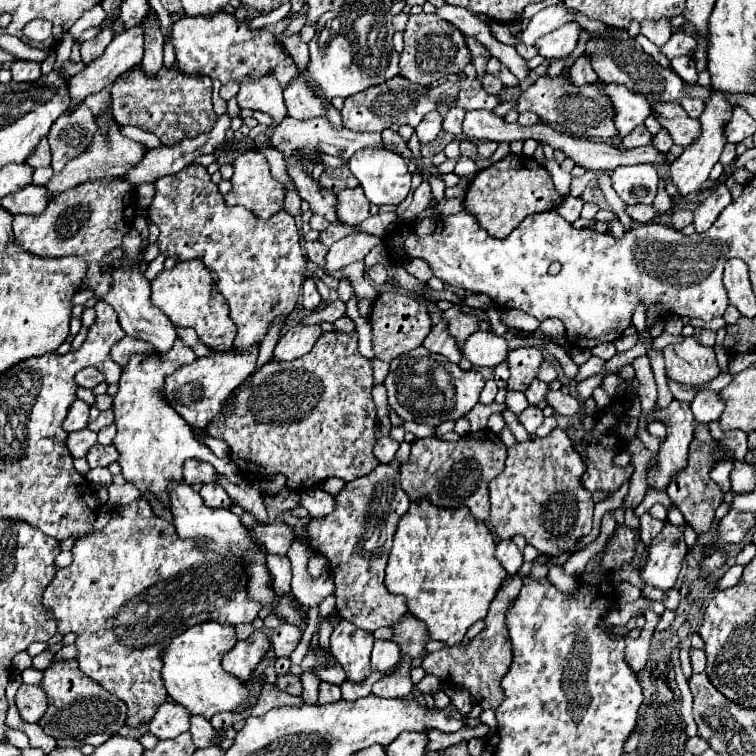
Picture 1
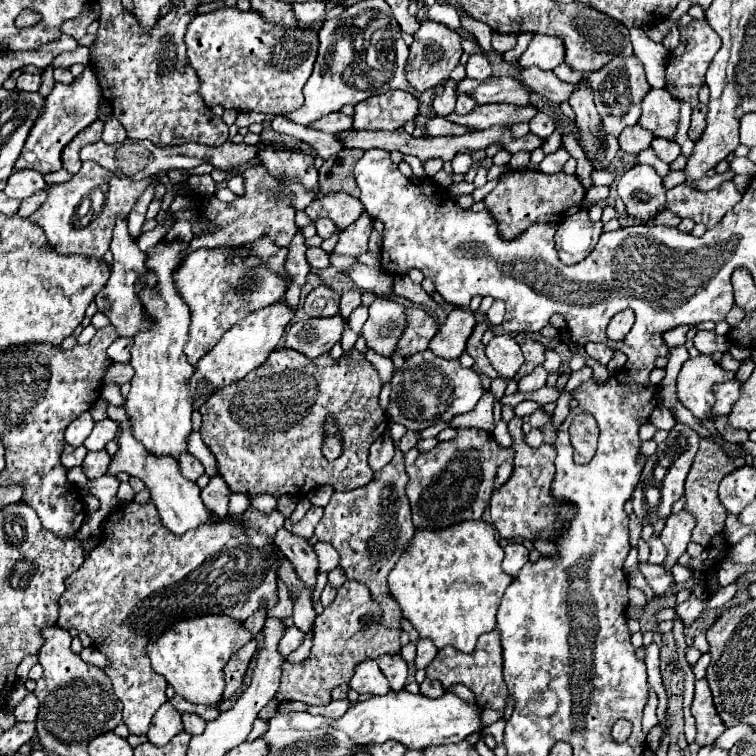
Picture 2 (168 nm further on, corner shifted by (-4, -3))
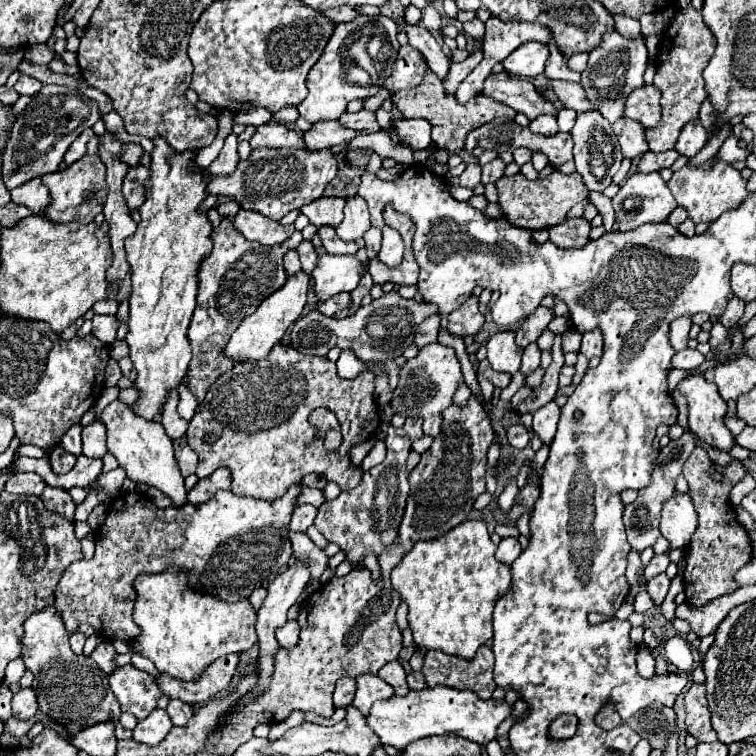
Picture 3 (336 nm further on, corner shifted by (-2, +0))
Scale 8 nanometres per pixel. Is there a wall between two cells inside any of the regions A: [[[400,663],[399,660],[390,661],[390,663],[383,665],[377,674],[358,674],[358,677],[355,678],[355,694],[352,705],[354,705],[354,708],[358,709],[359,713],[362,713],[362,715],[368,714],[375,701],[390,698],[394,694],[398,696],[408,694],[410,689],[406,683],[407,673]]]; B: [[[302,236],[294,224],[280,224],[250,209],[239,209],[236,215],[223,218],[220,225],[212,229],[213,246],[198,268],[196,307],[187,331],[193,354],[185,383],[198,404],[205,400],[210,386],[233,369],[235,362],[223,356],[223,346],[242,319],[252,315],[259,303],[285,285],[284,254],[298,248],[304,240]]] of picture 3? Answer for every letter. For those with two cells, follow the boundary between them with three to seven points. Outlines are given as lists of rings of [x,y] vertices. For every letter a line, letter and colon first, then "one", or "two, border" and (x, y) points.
A: two, border (377, 673), (393, 689), (394, 693)
B: two, border (226, 219), (245, 238), (261, 243), (266, 247), (279, 244), (287, 239), (294, 229)

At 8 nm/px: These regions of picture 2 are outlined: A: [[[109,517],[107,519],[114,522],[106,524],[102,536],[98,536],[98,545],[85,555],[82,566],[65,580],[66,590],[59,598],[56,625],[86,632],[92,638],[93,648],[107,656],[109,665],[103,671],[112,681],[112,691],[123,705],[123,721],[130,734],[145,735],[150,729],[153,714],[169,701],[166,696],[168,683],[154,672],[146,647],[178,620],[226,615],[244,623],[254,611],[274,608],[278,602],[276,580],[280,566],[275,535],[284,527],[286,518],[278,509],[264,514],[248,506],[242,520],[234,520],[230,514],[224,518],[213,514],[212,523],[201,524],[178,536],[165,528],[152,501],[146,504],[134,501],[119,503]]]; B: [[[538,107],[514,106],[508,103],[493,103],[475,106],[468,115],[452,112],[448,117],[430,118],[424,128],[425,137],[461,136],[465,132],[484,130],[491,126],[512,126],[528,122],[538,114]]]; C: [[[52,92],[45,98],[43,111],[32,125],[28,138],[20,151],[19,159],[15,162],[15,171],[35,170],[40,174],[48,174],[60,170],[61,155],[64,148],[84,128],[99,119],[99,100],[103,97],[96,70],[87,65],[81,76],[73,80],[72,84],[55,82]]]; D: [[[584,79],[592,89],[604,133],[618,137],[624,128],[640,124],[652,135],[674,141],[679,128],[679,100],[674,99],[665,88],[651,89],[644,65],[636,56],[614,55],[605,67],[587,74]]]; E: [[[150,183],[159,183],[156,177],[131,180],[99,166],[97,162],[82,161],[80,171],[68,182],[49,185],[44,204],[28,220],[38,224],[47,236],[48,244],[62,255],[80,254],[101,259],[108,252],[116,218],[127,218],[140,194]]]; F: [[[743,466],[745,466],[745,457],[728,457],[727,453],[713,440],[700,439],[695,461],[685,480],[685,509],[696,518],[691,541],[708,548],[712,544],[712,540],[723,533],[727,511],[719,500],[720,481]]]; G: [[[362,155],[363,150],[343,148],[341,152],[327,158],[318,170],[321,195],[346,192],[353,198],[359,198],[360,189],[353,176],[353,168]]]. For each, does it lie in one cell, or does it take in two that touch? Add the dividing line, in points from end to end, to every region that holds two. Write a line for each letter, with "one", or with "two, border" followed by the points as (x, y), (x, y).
A: one
B: two, border (444, 119), (464, 125), (471, 130)
C: one
D: two, border (650, 88), (641, 100), (637, 123)
E: one
F: one
G: one

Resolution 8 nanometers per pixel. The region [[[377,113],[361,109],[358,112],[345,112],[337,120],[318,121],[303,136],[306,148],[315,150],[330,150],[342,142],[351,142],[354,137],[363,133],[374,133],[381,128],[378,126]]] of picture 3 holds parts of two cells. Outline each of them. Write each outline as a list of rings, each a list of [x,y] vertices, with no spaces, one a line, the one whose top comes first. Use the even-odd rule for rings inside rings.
[[[361,109],[358,112],[345,112],[342,116],[337,119],[340,124],[348,127],[349,129],[354,129],[354,131],[361,131],[363,133],[374,133],[379,131],[381,128],[378,126],[377,113],[366,111],[366,109]]]
[[[338,120],[318,121],[303,136],[306,148],[315,150],[330,150],[342,142],[351,142],[354,137],[363,135],[361,131],[354,131],[338,122]]]

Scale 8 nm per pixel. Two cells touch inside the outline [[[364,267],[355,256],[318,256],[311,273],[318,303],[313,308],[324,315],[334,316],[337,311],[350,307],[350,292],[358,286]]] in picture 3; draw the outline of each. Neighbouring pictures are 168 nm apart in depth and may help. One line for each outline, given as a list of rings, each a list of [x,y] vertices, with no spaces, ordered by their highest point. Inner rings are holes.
[[[325,253],[318,256],[311,273],[315,295],[325,301],[340,292],[353,292],[358,286],[364,267],[355,256],[334,256]]]
[[[340,292],[332,297],[329,297],[325,301],[318,300],[313,308],[315,311],[320,311],[324,315],[334,316],[337,311],[350,307],[351,296],[350,293]]]

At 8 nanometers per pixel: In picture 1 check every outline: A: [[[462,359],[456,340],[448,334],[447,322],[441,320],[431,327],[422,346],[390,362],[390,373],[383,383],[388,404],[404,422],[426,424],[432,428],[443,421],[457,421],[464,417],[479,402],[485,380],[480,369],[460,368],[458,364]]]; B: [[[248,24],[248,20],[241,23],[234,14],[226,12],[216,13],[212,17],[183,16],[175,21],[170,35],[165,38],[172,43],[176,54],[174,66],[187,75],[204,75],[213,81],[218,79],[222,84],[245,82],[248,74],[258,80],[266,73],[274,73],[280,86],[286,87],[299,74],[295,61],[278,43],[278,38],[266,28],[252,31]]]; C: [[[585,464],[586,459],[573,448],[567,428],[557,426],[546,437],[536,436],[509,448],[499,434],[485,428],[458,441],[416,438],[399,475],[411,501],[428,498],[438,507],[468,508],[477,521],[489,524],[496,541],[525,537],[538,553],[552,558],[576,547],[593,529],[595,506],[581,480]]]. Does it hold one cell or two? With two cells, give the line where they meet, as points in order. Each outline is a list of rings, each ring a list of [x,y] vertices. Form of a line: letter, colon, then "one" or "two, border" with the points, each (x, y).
A: two, border (422, 346), (440, 354), (457, 364)
B: one
C: two, border (507, 448), (502, 471), (487, 485), (490, 506), (488, 522)

